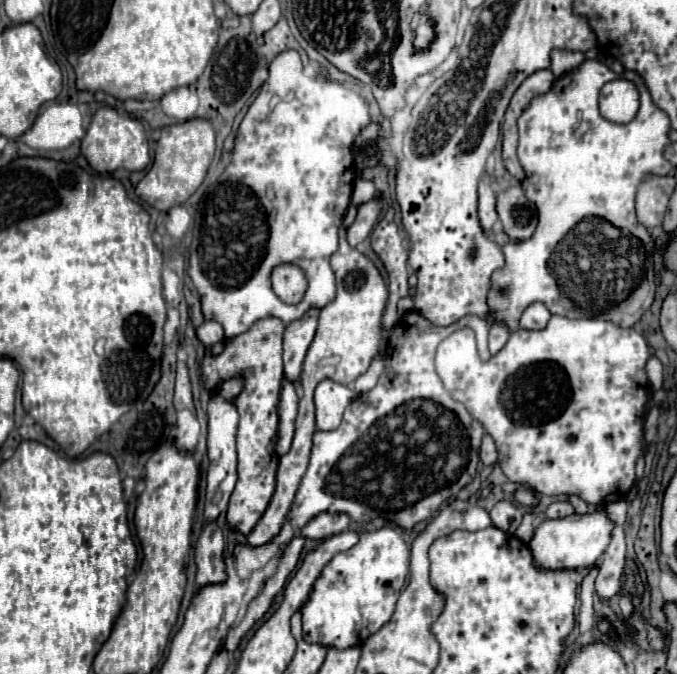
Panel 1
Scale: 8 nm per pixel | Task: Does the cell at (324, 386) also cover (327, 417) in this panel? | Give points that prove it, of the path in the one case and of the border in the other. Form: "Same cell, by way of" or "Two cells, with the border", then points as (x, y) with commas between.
Same cell, by way of (332, 418)

